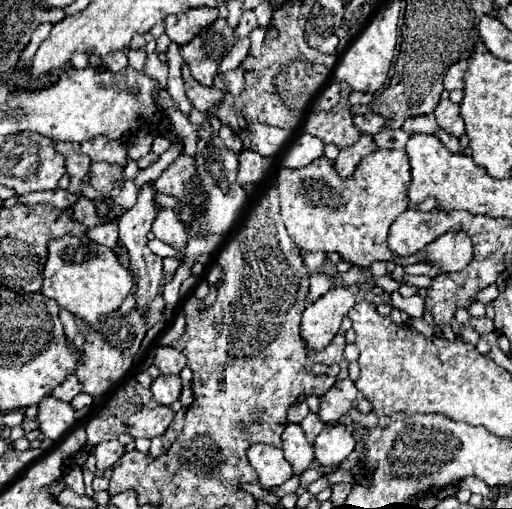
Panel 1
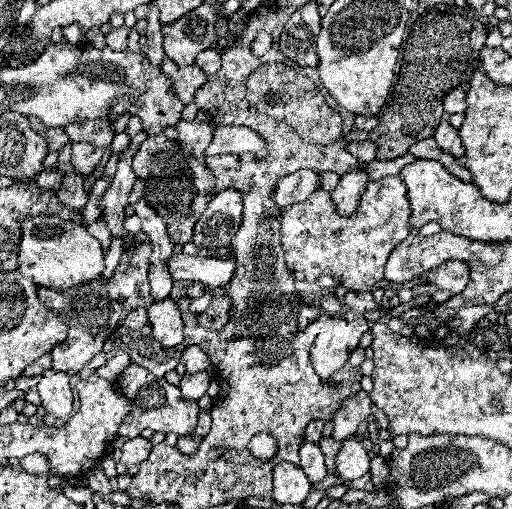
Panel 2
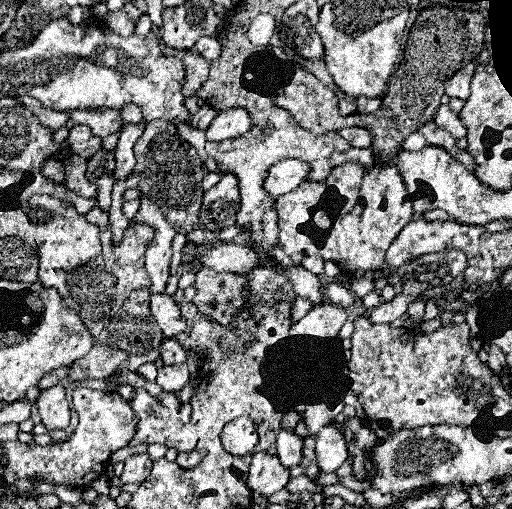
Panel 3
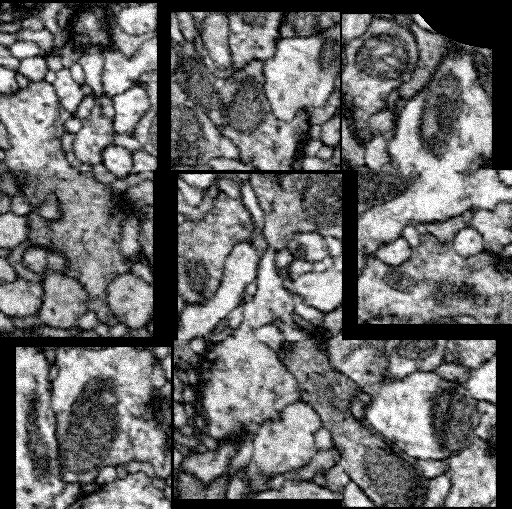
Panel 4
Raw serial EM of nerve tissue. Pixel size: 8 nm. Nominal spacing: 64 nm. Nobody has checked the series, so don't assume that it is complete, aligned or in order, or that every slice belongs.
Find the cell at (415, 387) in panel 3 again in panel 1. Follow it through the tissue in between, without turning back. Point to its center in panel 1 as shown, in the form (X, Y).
(401, 372)

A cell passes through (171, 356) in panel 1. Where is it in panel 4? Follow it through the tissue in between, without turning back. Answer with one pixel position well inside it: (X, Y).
(144, 166)

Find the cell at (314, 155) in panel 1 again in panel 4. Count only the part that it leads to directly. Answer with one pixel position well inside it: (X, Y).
(445, 139)

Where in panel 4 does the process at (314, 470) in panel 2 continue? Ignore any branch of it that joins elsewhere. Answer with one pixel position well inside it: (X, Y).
(35, 260)

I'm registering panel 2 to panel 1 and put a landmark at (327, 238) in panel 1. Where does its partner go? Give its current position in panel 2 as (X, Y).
(328, 264)

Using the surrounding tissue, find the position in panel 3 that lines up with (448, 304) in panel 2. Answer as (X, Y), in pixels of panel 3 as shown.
(448, 290)

